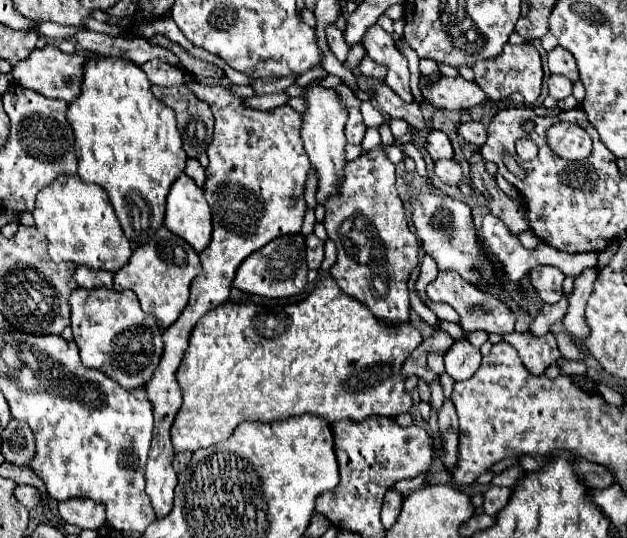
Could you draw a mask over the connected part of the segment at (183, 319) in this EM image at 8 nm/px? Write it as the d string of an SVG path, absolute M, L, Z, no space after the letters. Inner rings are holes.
M185 82L189 86L189 90L199 98L205 100L215 116L215 132L213 132L213 140L207 148L207 156L209 156L209 166L205 168L207 180L205 180L205 200L211 206L211 214L213 214L213 236L209 246L199 254L201 258L201 274L193 280L191 284L191 298L189 304L185 306L183 314L177 318L177 322L173 322L169 328L163 330L163 342L165 342L165 352L163 358L153 374L153 378L149 380L149 384L145 384L149 400L153 402L153 416L155 416L155 428L153 428L153 440L151 440L151 450L149 450L149 460L147 460L147 494L151 498L153 510L157 518L165 518L171 508L173 508L173 494L175 494L175 486L177 486L177 474L173 470L173 444L171 444L171 436L169 436L169 428L173 424L173 418L177 414L177 410L181 408L181 390L175 378L177 366L187 350L187 340L189 334L193 330L193 326L213 308L217 308L219 304L225 304L229 300L229 290L231 290L231 282L235 278L235 270L239 268L239 264L253 252L257 252L259 248L263 248L265 244L269 244L271 240L279 238L279 236L287 236L287 234L301 234L301 224L303 224L303 216L307 212L307 204L303 200L303 190L305 190L305 180L307 174L311 170L309 158L305 156L305 148L301 144L301 114L295 112L291 106L281 106L275 110L255 110L243 104L243 98L239 98L237 94L229 92L225 86L217 84L217 86L203 86L197 82Z

